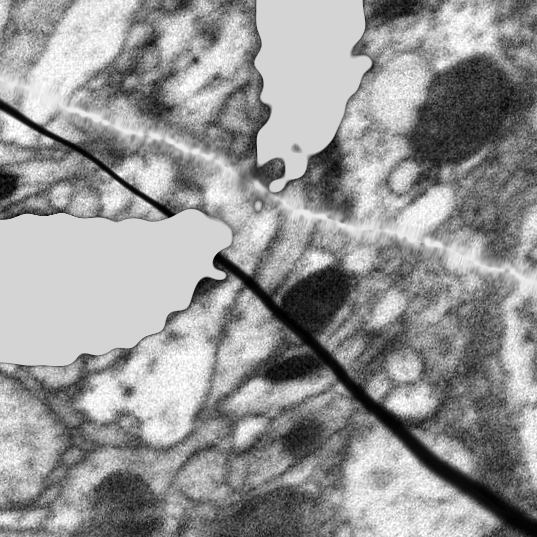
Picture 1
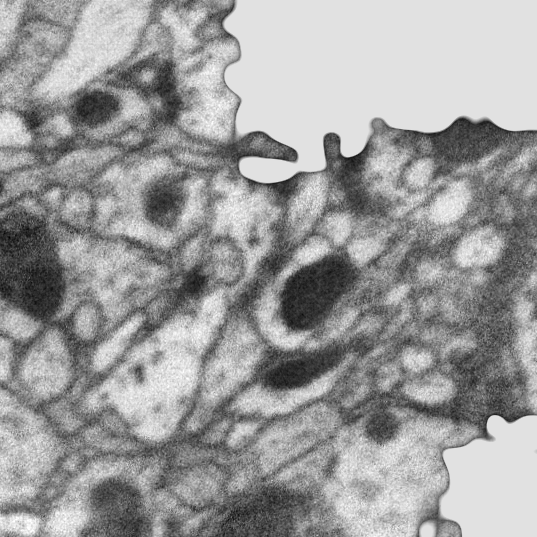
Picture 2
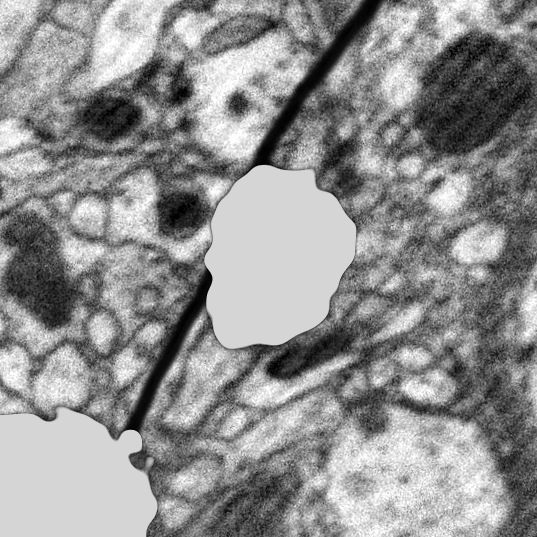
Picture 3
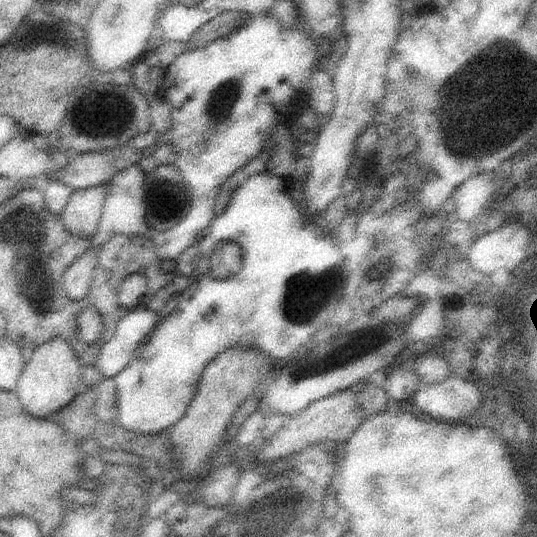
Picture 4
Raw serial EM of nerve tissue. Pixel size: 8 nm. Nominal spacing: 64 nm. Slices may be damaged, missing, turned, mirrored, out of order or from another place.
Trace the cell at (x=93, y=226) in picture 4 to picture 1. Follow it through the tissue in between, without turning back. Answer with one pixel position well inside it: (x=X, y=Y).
(x=84, y=209)

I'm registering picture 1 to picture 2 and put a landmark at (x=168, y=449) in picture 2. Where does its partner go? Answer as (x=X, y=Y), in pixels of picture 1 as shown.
(x=180, y=444)

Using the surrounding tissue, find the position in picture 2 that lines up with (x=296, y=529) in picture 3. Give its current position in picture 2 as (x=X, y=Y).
(x=307, y=535)

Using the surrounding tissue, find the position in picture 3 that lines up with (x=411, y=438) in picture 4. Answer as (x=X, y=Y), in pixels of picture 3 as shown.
(x=401, y=432)

